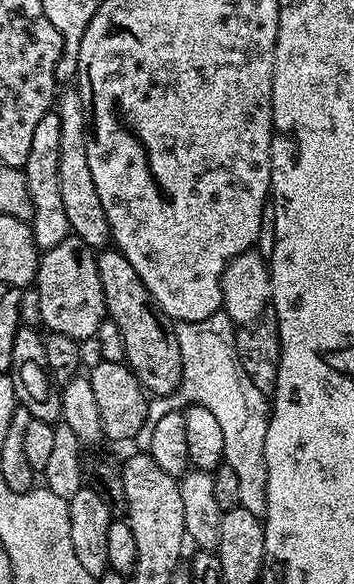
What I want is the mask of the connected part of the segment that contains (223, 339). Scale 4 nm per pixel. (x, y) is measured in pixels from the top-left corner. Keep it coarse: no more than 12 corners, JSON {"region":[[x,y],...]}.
{"region":[[226,312],[177,322],[181,396],[224,431],[238,505],[265,518],[272,405]]}

